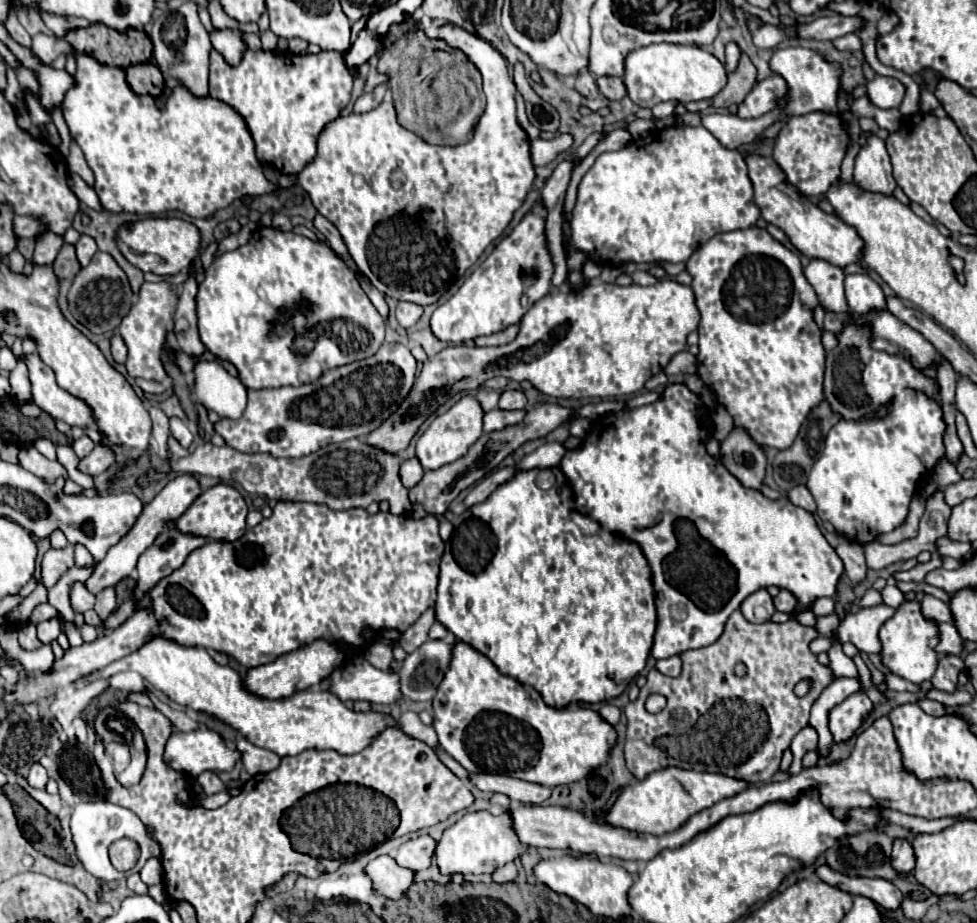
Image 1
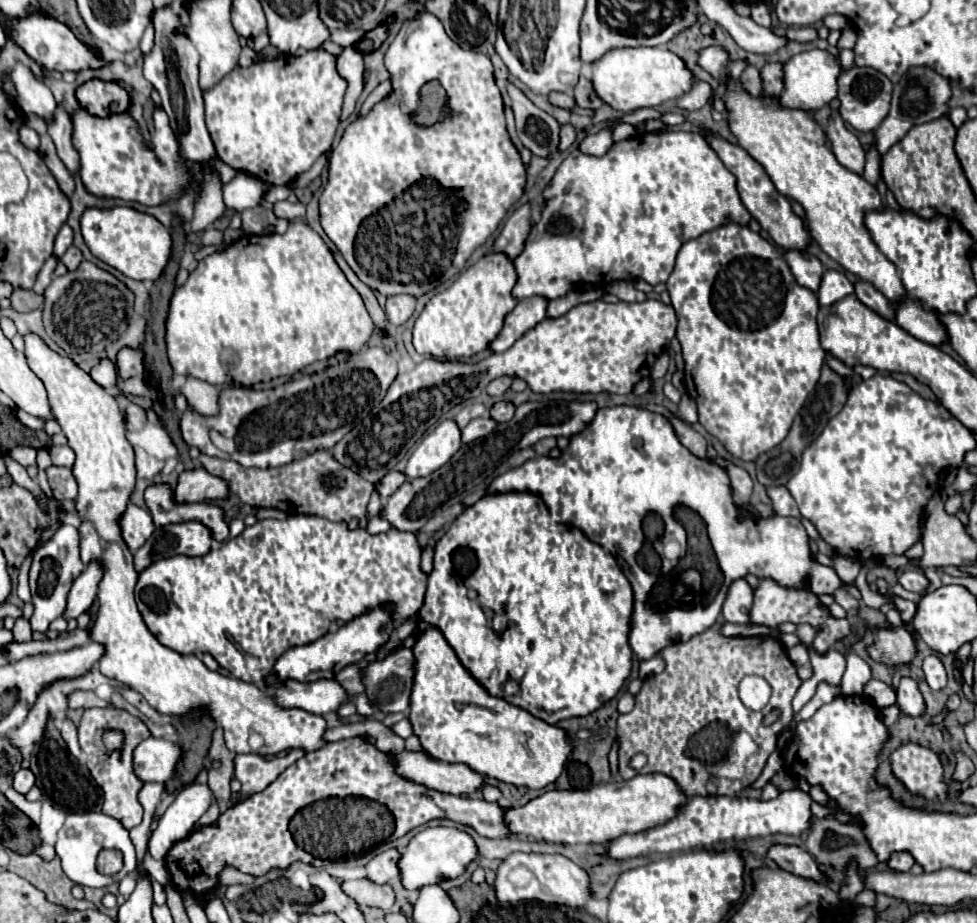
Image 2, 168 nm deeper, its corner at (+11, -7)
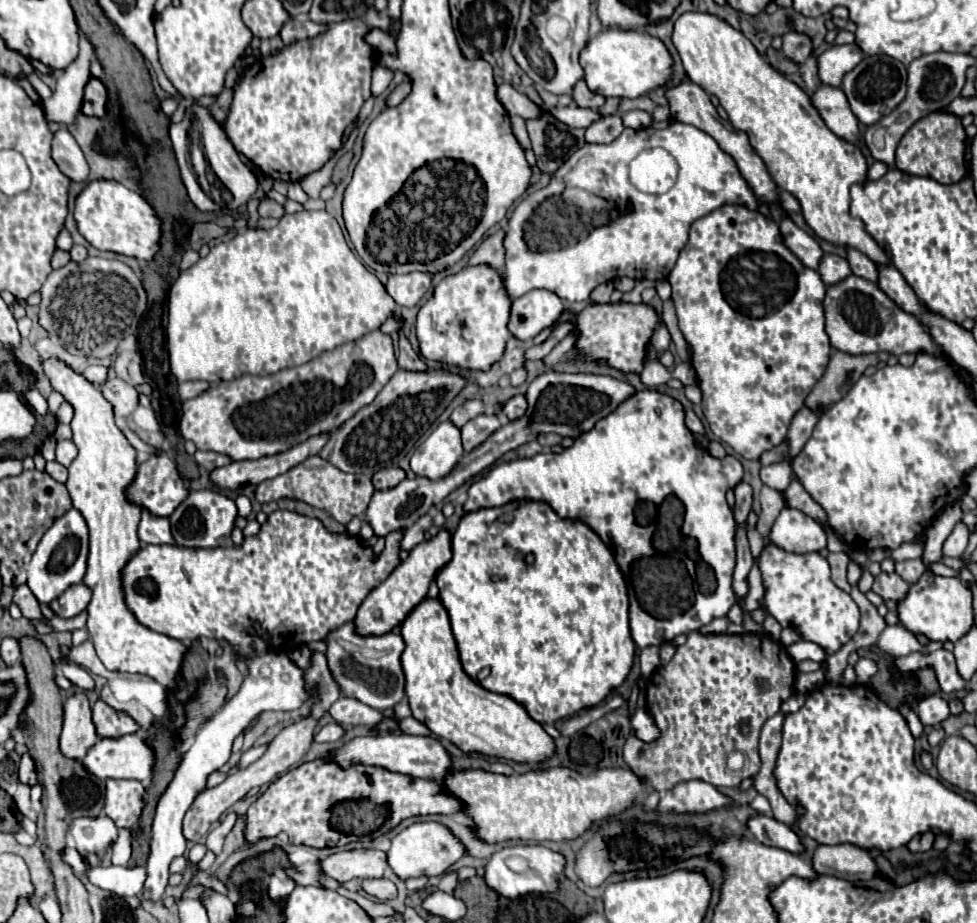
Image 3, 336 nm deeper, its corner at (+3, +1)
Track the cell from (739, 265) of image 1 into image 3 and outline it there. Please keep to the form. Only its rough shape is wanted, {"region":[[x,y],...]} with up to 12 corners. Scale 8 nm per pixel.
{"region":[[740,204],[668,282],[710,430],[758,460],[828,368],[826,286]]}

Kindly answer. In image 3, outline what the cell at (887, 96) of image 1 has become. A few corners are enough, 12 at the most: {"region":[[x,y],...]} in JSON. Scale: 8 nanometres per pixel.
{"region":[[866,56],[844,74],[856,118],[870,126],[906,94],[906,66]]}

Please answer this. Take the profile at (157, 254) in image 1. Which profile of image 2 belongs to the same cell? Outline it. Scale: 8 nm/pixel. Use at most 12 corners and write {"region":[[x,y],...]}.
{"region":[[128,206],[86,208],[96,258],[134,280],[168,264],[170,232]]}

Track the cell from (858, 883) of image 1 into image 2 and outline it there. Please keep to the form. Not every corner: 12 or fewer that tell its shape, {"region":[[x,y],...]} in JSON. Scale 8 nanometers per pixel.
{"region":[[774,844],[768,858],[780,868],[824,882],[814,858],[800,846]]}

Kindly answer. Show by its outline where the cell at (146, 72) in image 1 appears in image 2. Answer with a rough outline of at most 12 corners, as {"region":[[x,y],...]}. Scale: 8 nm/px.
{"region":[[88,80],[78,102],[94,116],[122,114],[128,92],[116,82]]}

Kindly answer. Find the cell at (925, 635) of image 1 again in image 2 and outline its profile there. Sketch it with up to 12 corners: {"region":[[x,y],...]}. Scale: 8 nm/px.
{"region":[[912,678],[898,686],[898,708],[922,716],[926,702]]}

